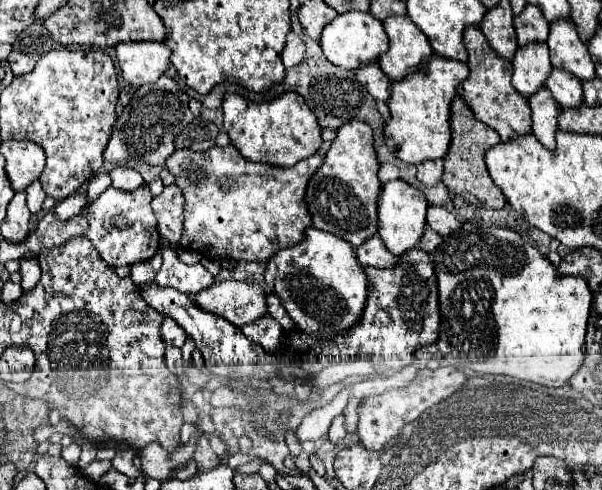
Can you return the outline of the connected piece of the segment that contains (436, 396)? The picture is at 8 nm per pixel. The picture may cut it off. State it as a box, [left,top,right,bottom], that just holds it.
[358,366,466,450]

